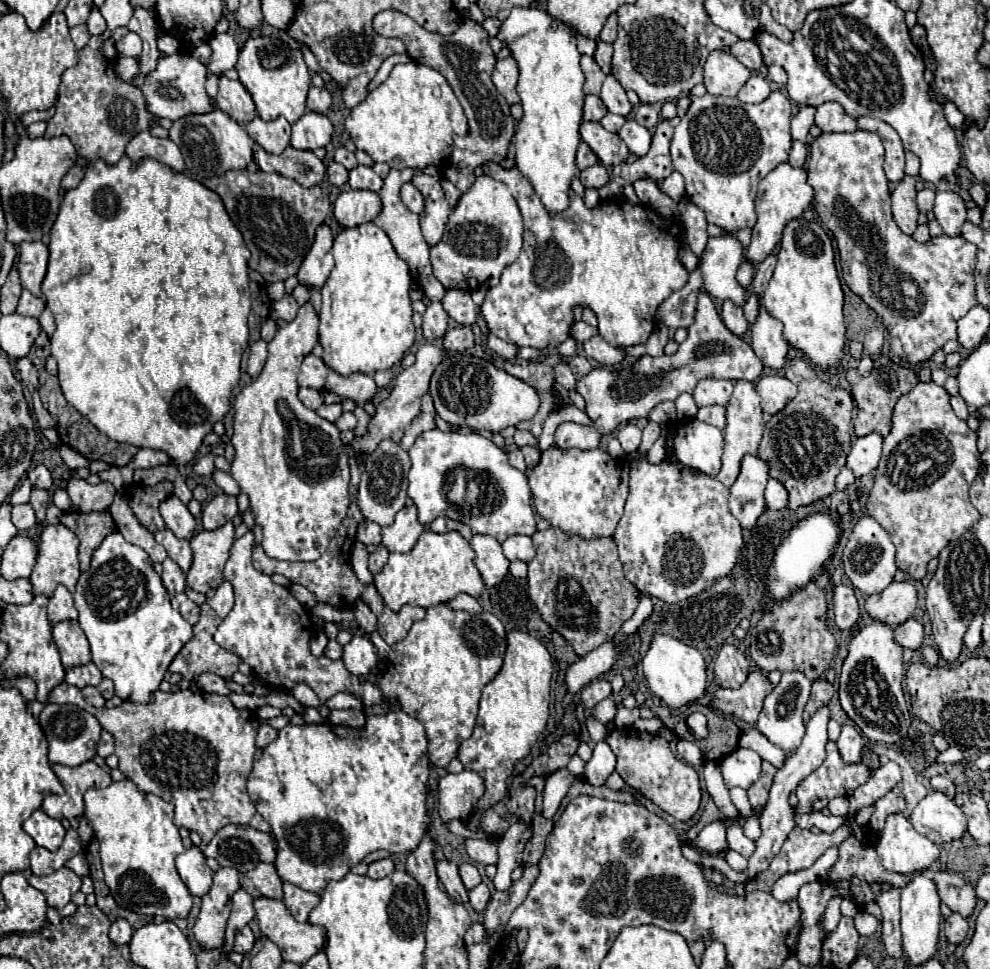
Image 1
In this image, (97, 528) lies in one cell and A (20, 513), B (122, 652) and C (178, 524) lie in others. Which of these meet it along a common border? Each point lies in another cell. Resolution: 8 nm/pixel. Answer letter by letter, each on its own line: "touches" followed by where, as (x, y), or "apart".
A: apart
B: touches (96, 549)
C: apart

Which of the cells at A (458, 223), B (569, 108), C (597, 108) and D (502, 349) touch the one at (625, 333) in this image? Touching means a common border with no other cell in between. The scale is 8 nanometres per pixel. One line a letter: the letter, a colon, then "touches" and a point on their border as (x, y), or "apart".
A: touches (520, 213)
B: touches (539, 197)
C: apart
D: touches (503, 339)

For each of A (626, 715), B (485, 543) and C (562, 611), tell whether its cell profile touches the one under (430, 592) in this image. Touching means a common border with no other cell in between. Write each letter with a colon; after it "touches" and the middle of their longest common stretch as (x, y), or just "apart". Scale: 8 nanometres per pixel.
A: apart
B: touches (476, 565)
C: apart

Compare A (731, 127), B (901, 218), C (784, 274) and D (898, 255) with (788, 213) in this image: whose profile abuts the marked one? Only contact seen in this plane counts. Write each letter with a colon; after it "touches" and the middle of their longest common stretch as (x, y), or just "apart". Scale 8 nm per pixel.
A: touches (757, 189)
B: apart
C: touches (783, 229)
D: touches (809, 185)

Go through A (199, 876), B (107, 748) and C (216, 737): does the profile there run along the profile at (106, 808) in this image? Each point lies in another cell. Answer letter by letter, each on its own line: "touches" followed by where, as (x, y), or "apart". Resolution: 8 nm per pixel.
A: touches (180, 876)
B: apart
C: touches (156, 795)

